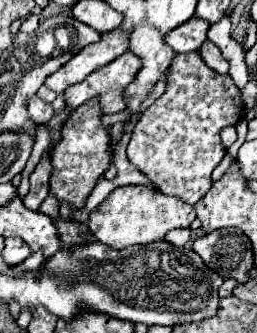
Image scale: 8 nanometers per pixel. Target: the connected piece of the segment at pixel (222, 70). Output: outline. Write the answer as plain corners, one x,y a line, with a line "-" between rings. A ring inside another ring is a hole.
208,42
208,46
206,46
206,48
204,48
204,46
198,48
198,52
200,52
202,60
204,60
210,68
214,68
218,74
228,74
230,64
222,58
222,52
220,52
220,48
218,48
216,44

